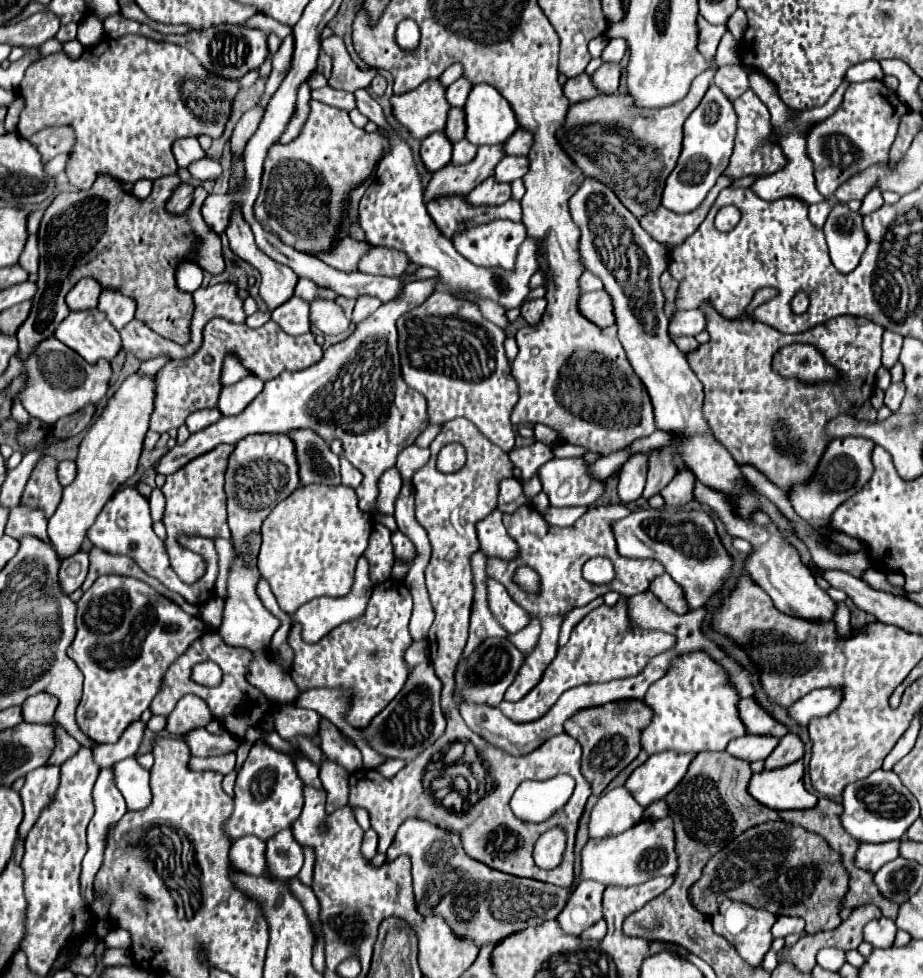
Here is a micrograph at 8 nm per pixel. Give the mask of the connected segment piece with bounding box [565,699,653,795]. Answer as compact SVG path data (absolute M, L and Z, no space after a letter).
M613 701L603 707L583 709L577 715L573 715L565 723L565 733L579 741L583 747L581 757L581 773L593 787L593 795L601 795L603 789L617 777L621 769L625 769L641 751L639 735L649 725L649 719L653 717L651 709L643 701Z

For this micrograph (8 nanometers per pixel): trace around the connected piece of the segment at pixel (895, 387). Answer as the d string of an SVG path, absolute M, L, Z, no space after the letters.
M891 383L891 387L885 391L885 405L891 411L897 411L901 401L903 401L903 395L905 395L905 385L903 383Z

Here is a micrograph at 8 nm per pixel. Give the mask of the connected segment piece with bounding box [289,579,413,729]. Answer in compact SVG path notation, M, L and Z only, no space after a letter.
M389 579L373 589L369 605L365 613L357 617L357 621L347 621L345 625L339 625L319 643L305 643L301 639L301 625L293 625L289 631L289 645L295 651L291 677L297 683L299 693L313 687L353 689L355 701L347 719L359 729L369 725L369 721L373 721L373 717L381 713L405 685L407 663L403 655L405 649L411 645L411 607L413 601L407 585L403 581Z

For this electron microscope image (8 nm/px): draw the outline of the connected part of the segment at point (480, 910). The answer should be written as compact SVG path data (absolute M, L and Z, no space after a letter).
M411 817L401 823L387 849L387 861L399 855L411 857L417 909L423 915L443 915L455 933L473 941L489 943L523 927L541 925L545 919L555 919L567 903L569 889L491 869L463 851L457 833L445 831L425 819Z

